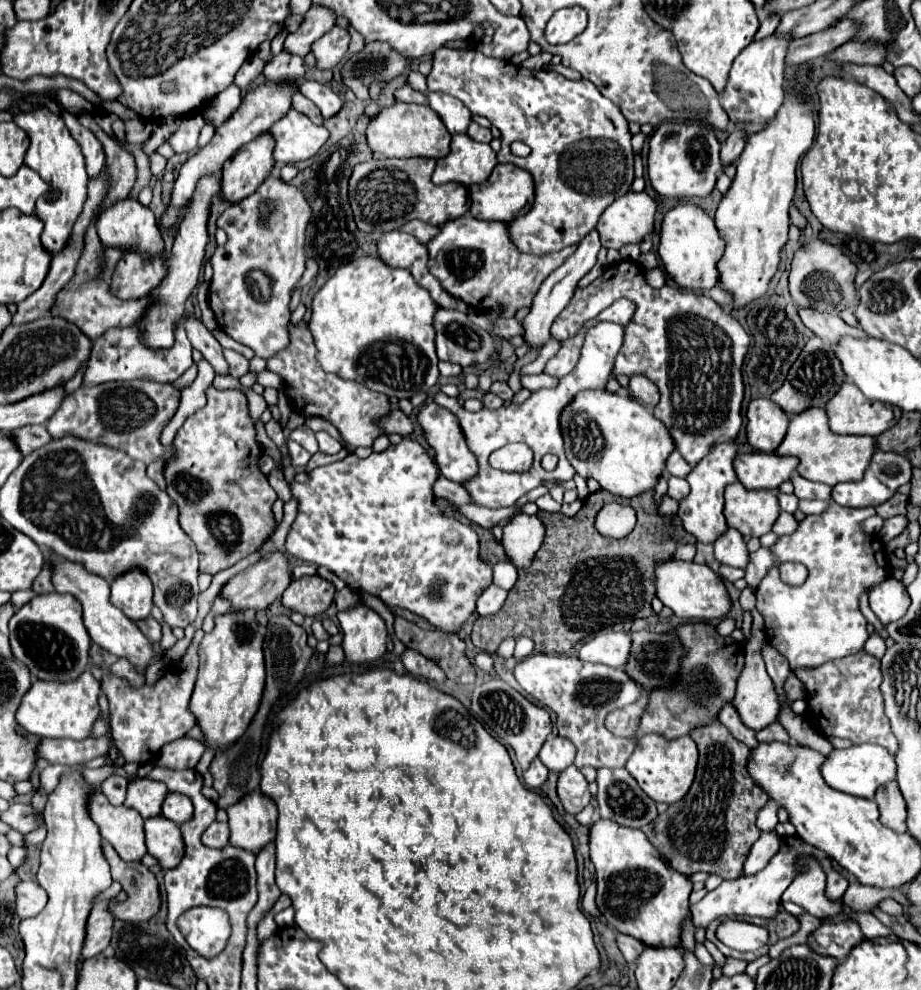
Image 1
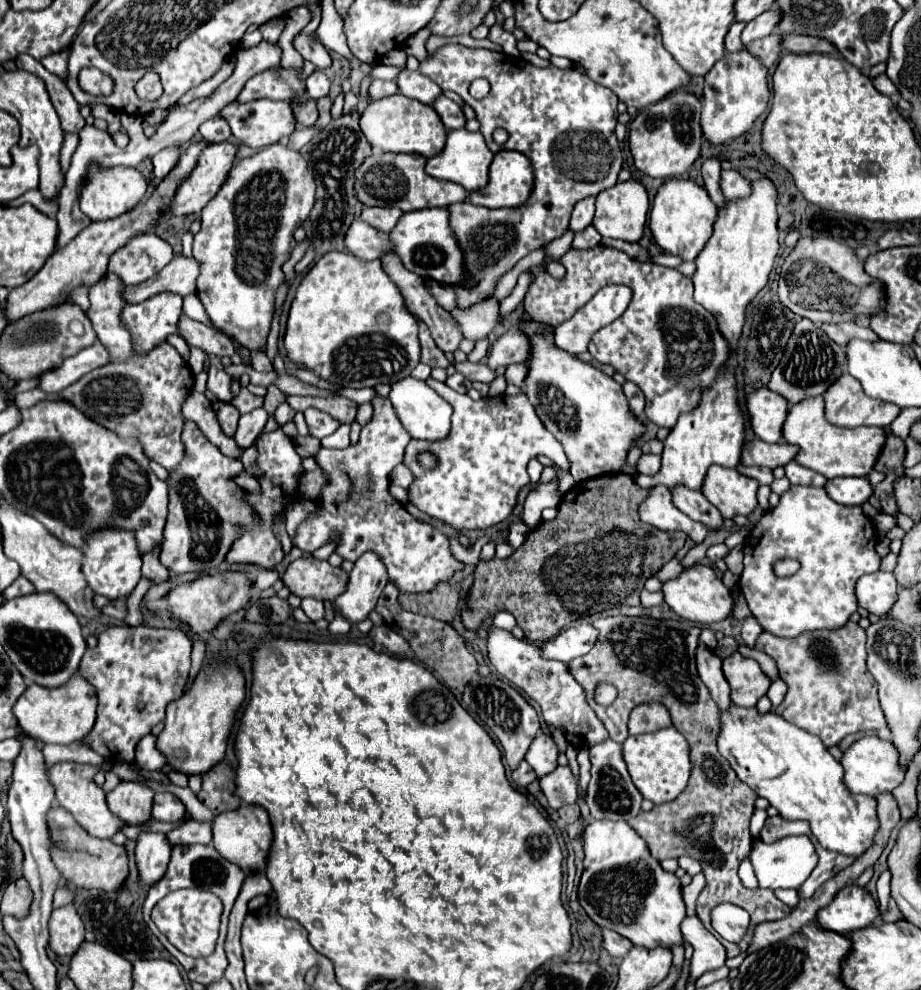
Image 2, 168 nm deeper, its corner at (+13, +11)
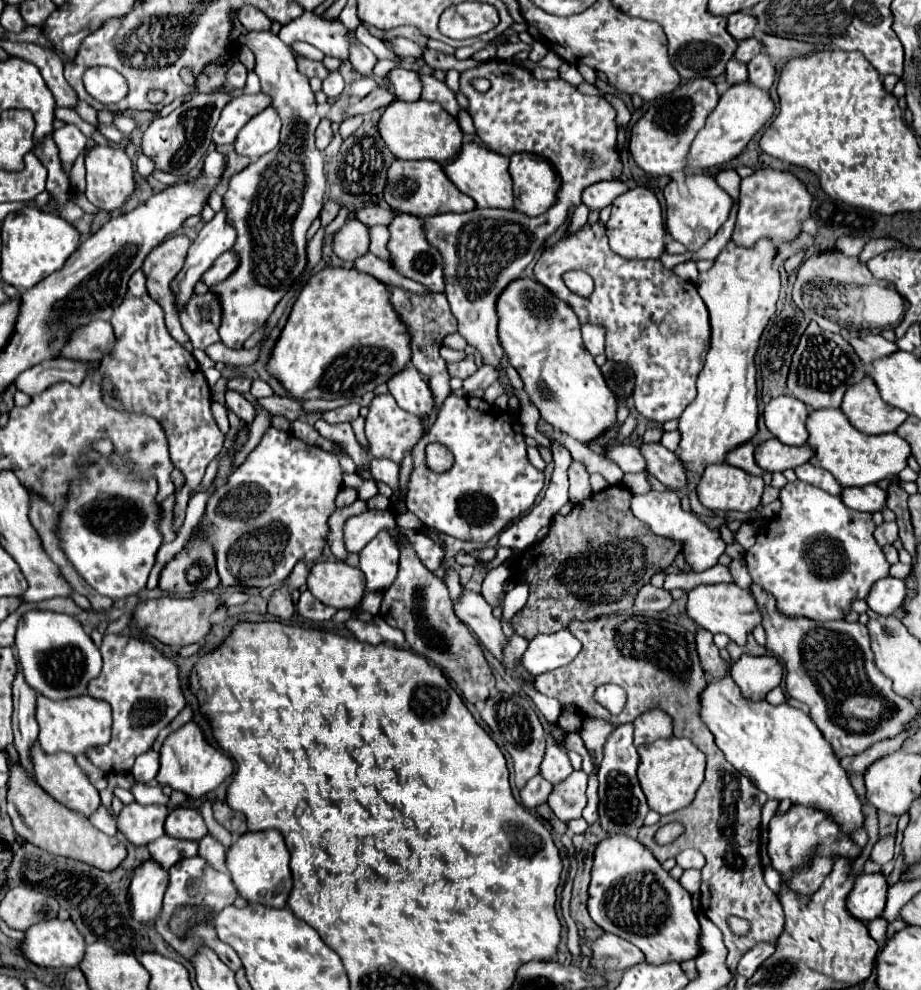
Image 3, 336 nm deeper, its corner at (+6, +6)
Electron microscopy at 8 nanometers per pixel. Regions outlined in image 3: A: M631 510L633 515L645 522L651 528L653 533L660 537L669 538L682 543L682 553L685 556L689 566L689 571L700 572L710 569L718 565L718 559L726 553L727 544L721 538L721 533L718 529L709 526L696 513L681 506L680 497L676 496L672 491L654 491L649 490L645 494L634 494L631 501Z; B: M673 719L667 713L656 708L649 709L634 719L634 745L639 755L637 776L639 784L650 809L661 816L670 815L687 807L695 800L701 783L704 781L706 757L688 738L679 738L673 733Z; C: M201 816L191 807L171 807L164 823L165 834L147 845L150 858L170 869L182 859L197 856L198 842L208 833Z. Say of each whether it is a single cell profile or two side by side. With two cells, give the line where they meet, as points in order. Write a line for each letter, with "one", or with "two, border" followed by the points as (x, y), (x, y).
A: one
B: two, border (673, 736), (658, 738), (652, 742), (636, 746)
C: two, border (165, 834), (175, 838), (198, 841)

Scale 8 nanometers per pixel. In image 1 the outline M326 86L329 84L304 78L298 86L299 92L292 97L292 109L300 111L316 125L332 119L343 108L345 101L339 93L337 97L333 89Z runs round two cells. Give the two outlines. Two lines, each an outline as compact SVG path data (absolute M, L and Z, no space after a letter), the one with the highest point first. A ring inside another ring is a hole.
M306 78L298 86L299 92L305 95L305 98L312 101L320 109L324 121L328 121L333 116L336 116L343 108L345 102L339 93L337 97L333 93L333 89L329 89L326 86L329 86L329 84L319 82L317 79L313 81Z
M301 92L295 93L292 97L292 109L300 111L301 114L309 117L310 121L313 121L316 125L324 123L323 116L321 116L320 109L313 104L312 101L305 98Z

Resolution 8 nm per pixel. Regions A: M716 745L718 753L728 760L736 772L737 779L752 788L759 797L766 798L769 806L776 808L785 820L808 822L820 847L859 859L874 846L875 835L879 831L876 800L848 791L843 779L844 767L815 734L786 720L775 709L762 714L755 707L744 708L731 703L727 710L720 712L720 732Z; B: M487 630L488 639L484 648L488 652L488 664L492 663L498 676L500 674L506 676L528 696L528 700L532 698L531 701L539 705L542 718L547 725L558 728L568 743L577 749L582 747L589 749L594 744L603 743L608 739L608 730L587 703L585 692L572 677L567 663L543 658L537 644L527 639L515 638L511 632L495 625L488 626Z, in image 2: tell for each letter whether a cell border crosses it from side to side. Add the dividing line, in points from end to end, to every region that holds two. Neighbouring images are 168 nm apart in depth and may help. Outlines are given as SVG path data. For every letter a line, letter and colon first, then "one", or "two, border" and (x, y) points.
A: one
B: one

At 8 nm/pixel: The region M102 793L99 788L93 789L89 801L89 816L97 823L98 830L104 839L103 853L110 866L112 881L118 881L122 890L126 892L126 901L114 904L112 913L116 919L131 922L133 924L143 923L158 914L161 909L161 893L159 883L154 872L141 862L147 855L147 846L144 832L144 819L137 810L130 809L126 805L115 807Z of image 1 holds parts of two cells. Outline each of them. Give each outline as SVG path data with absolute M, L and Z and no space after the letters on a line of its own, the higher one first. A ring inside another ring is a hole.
M99 788L93 789L89 801L89 816L97 823L104 842L109 842L119 857L127 863L141 862L147 855L144 819L137 810L126 805L115 807Z
M104 842L103 853L110 866L112 881L118 881L126 892L126 901L112 906L113 916L139 924L157 915L162 901L155 873L142 862L123 861L109 842Z

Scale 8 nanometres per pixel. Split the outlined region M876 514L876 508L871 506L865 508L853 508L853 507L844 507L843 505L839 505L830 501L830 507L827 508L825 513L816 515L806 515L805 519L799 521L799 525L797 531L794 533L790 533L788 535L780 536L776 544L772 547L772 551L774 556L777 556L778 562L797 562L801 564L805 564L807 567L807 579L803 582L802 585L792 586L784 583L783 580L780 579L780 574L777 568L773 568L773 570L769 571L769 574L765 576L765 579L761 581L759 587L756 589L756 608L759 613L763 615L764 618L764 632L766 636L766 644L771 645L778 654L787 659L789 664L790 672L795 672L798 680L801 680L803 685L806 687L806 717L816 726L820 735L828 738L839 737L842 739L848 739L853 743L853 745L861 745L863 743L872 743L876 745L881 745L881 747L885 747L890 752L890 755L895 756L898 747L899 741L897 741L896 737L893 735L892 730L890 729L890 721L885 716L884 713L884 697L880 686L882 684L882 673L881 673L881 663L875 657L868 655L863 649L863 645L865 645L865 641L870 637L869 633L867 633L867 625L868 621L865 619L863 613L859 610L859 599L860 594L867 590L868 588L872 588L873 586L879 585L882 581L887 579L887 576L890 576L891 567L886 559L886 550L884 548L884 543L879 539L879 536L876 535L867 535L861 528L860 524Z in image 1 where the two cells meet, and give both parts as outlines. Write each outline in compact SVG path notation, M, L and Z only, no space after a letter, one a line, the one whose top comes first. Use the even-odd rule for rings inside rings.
M830 501L825 513L806 515L799 521L797 531L780 536L772 547L778 562L797 562L807 567L807 579L802 585L792 586L780 579L777 568L769 571L765 579L756 589L756 608L764 618L766 644L771 645L778 654L787 659L790 672L802 668L818 668L828 661L844 659L863 650L865 641L870 637L867 633L868 621L859 610L860 594L879 585L890 576L891 567L886 559L884 543L876 535L867 535L860 524L876 514L876 508L844 507Z
M864 650L848 655L844 659L828 661L818 668L802 668L795 672L798 680L801 680L806 687L806 717L816 726L820 735L828 738L839 737L848 739L853 745L872 743L885 747L890 755L895 756L899 741L890 729L890 721L884 713L884 697L880 686L882 684L881 663L875 657L868 655Z

